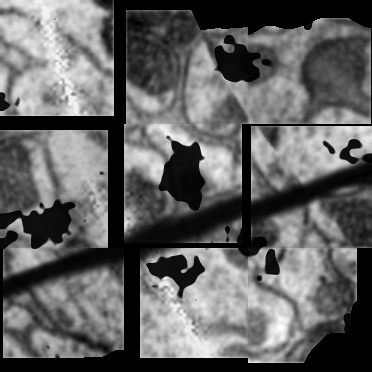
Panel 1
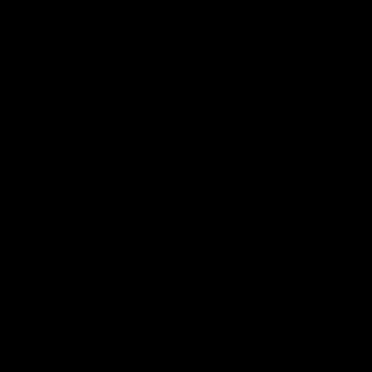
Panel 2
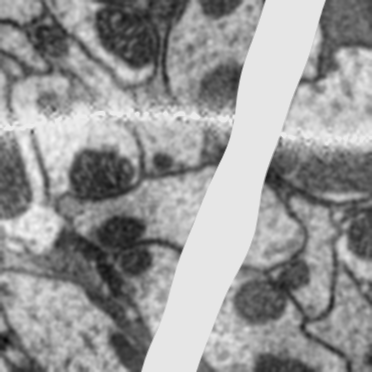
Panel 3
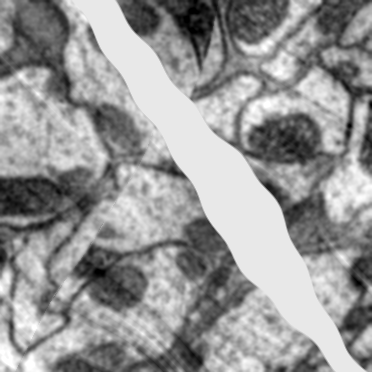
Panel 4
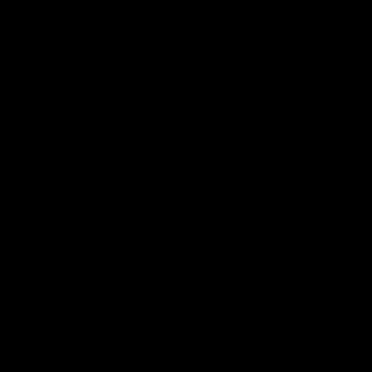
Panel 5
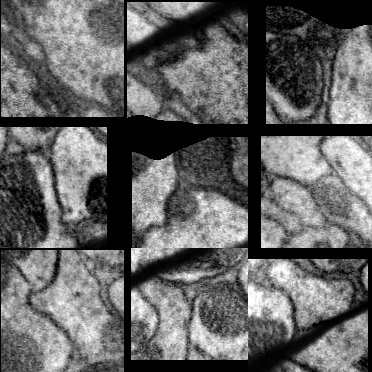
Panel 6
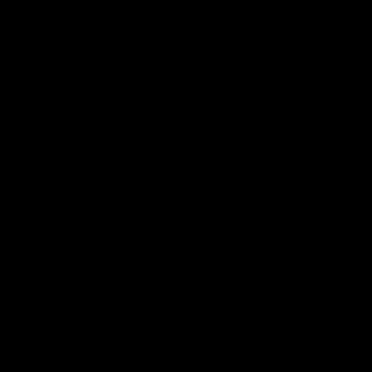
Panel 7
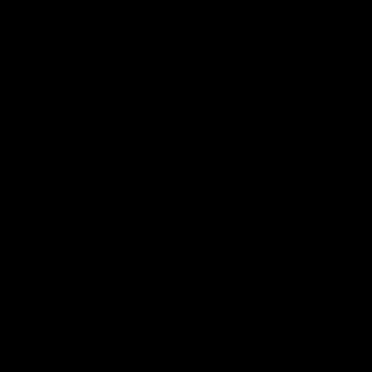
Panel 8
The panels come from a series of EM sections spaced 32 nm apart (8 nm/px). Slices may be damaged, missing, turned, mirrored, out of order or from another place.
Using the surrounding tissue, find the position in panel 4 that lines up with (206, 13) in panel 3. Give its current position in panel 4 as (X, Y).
(153, 29)

